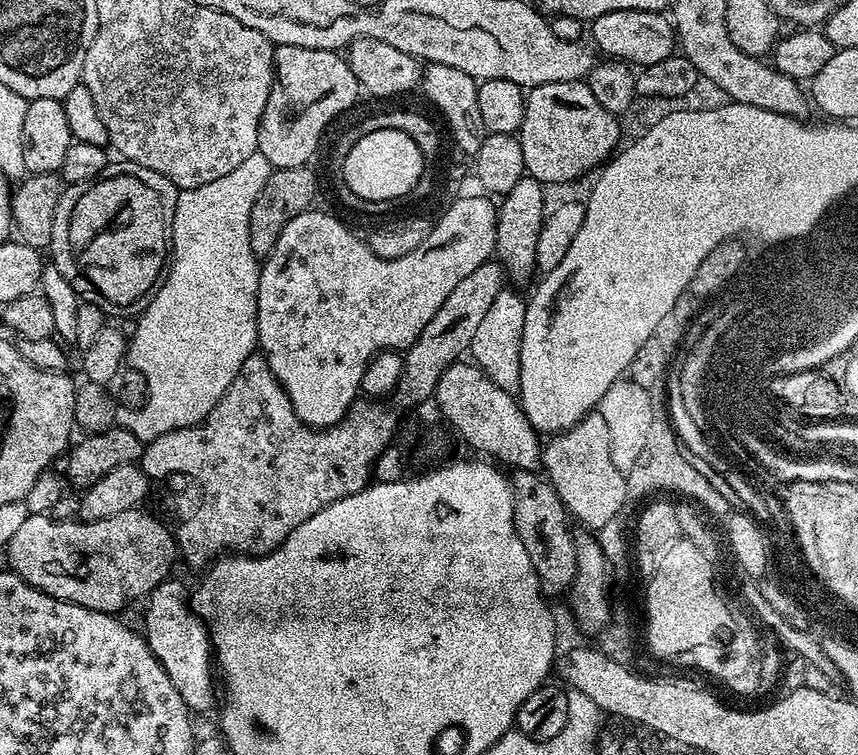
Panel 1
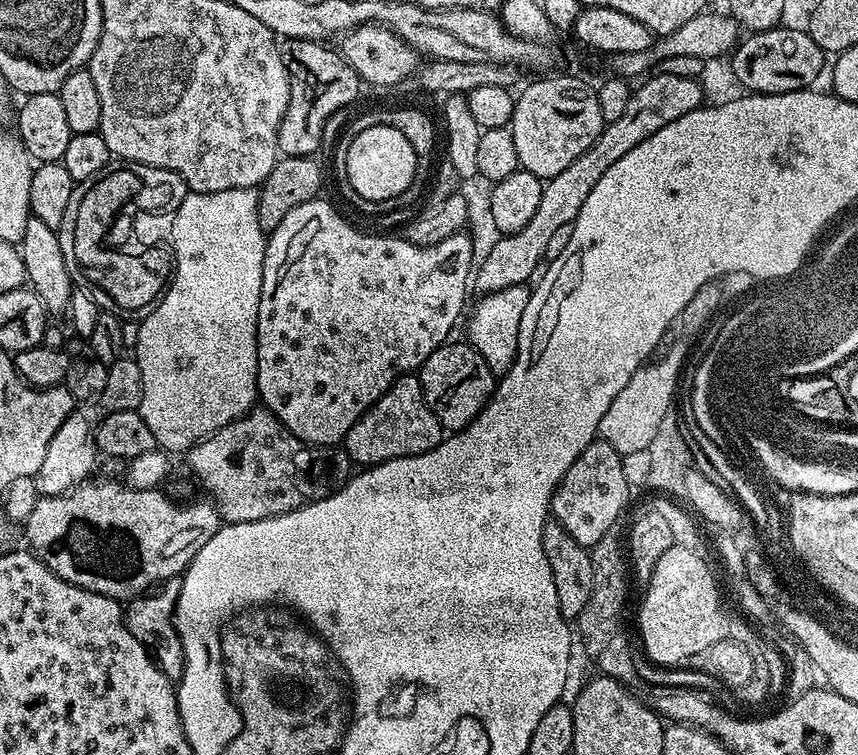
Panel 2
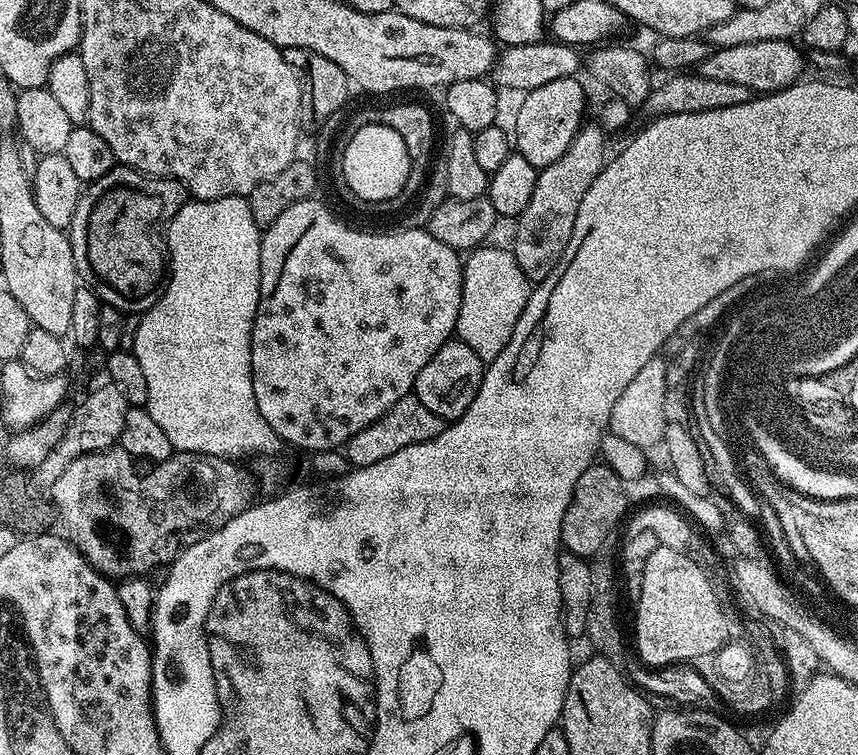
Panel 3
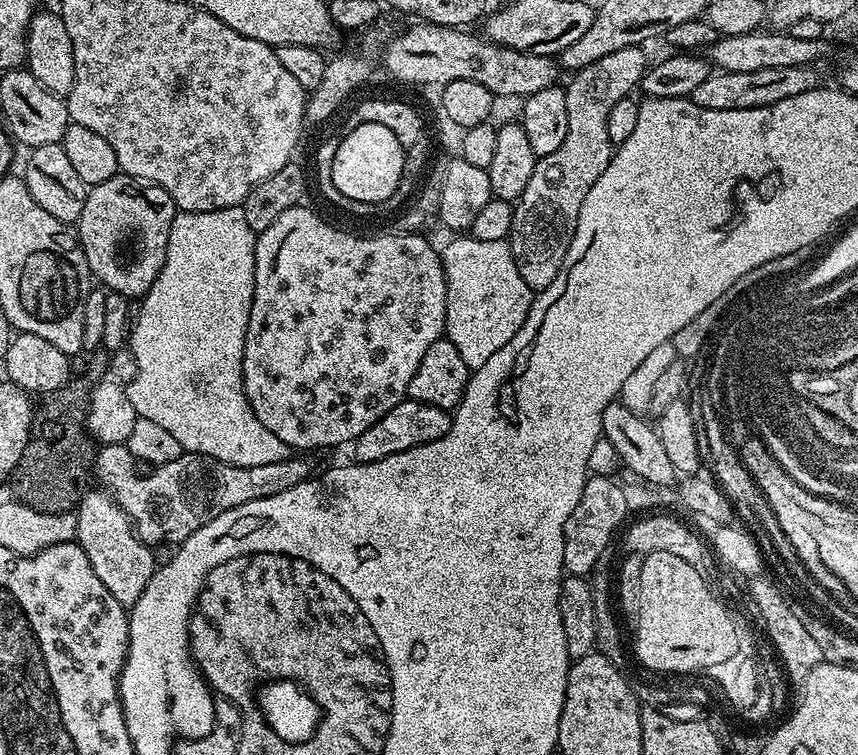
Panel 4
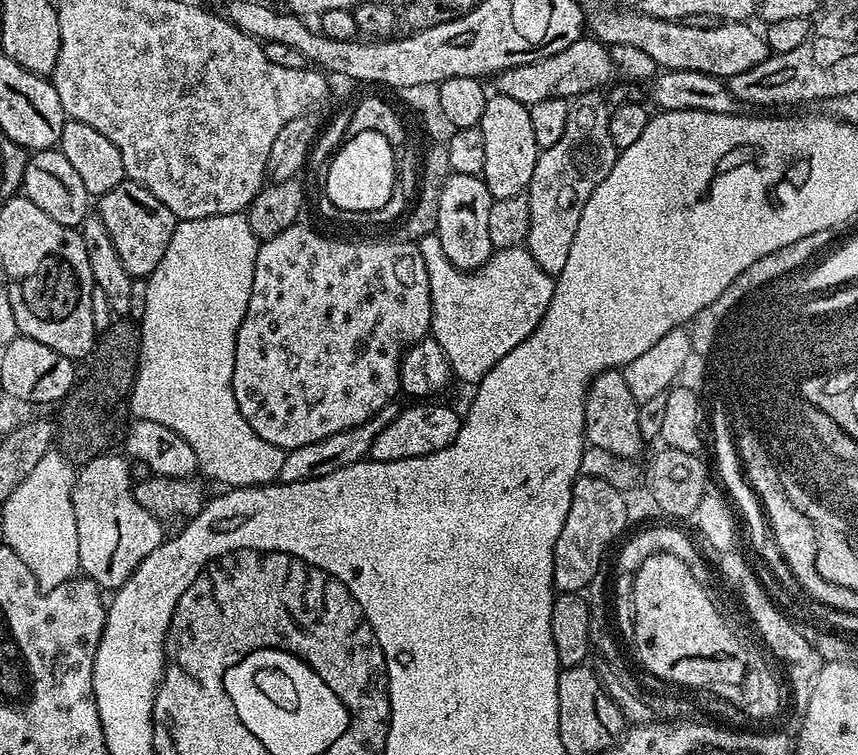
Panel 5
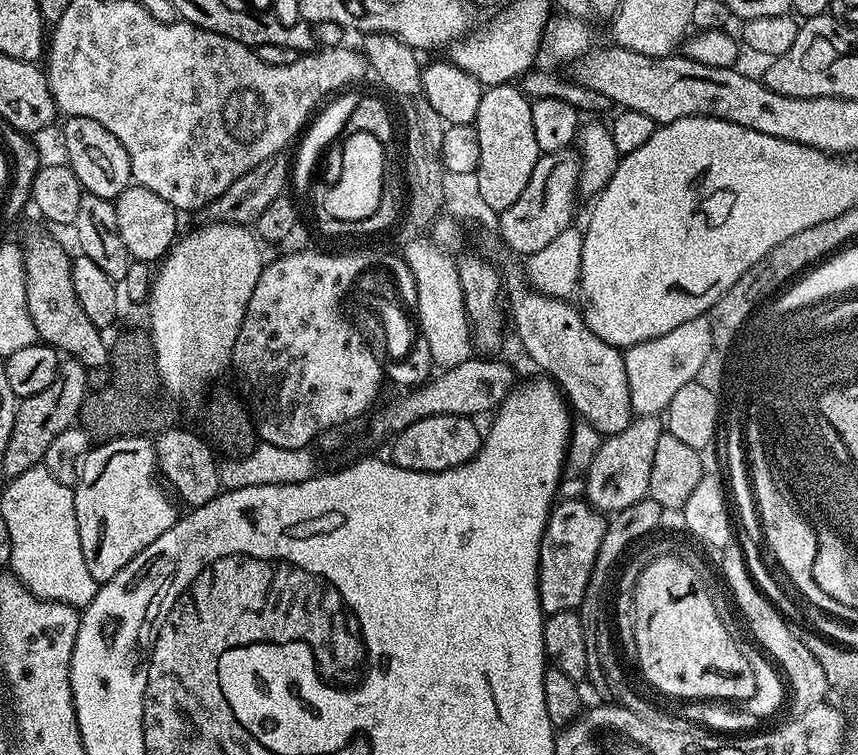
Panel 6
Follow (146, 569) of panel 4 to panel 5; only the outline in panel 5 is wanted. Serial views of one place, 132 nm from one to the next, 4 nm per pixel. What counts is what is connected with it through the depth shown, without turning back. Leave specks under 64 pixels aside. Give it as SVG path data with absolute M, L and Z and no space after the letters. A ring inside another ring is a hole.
M105 454L89 460L77 471L76 485L72 487L74 518L78 522L80 572L104 590L122 587L130 578L130 574L134 574L134 570L138 570L142 561L150 554L154 554L154 550L158 550L158 546L166 539L165 525L155 516L151 516L138 502L132 472L128 469L129 461L123 455L120 455L121 457L116 455Z

